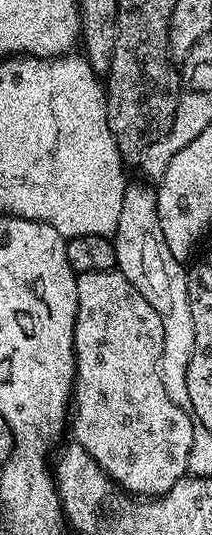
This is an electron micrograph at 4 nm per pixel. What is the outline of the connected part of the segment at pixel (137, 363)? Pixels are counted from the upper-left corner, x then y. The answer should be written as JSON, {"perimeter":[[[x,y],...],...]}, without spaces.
{"perimeter":[[[117,269],[104,272],[88,272],[78,275],[78,311],[74,325],[74,393],[72,395],[72,438],[100,464],[100,468],[117,482],[123,490],[135,496],[157,496],[166,494],[180,479],[188,474],[188,452],[192,449],[192,432],[196,422],[187,411],[181,410],[172,400],[168,400],[168,392],[164,392],[164,383],[160,380],[160,352],[164,352],[164,324],[160,324],[160,316],[156,316],[156,308],[140,296],[140,292]]]}

